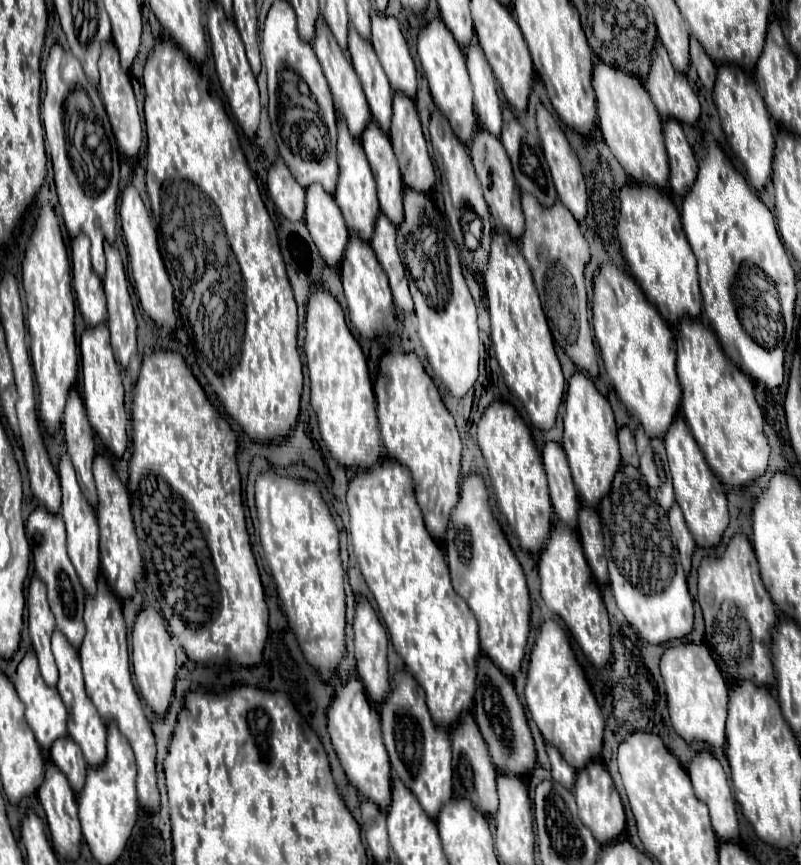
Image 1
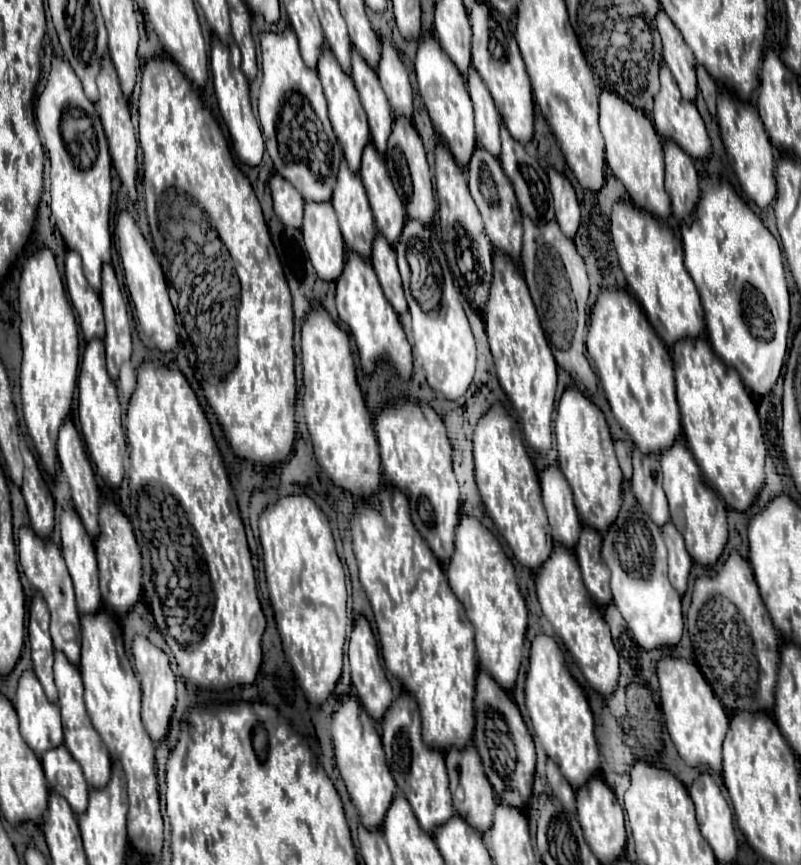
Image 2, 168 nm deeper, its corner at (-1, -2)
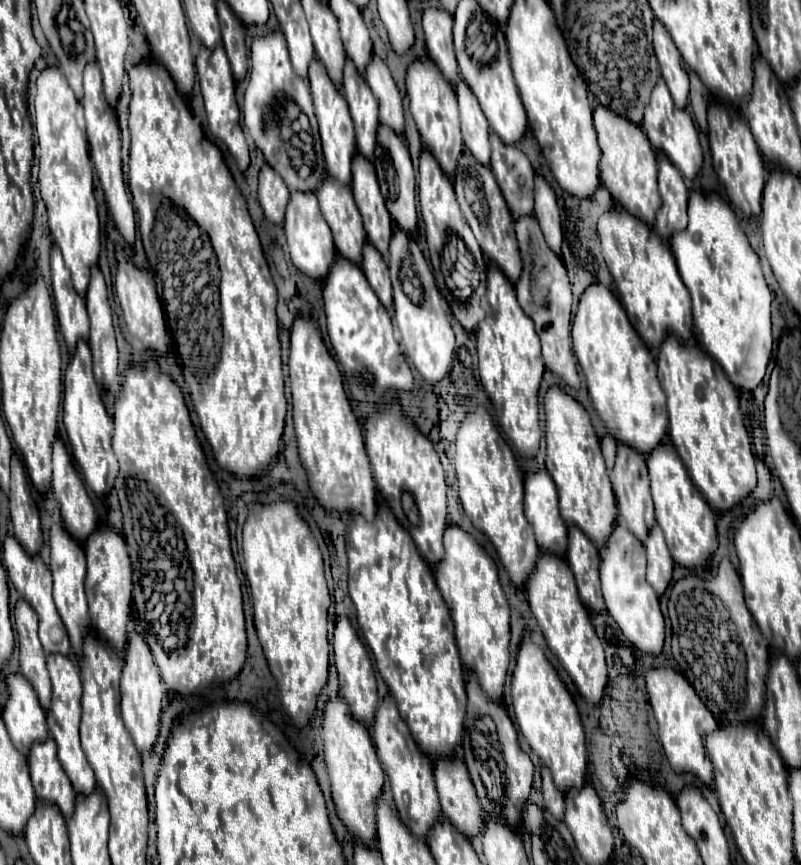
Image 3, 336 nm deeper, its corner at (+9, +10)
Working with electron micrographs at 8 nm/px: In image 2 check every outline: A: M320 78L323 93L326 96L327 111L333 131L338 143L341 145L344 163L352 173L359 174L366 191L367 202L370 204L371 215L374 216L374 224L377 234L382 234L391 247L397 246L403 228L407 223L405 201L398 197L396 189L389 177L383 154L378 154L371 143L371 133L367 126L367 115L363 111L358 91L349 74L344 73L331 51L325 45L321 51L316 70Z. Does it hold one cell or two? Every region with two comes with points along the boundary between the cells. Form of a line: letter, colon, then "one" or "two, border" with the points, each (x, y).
A: two, border (370, 143), (361, 152), (360, 165), (358, 167), (359, 173)

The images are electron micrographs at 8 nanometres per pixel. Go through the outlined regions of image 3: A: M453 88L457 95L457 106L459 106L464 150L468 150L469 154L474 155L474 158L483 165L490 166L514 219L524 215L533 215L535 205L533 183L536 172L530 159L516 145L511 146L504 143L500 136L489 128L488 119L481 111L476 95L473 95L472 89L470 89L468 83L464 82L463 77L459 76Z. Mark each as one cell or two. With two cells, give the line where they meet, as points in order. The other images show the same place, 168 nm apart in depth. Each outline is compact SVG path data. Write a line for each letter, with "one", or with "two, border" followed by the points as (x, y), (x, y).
A: two, border (490, 129), (488, 131), (490, 146), (489, 165)

